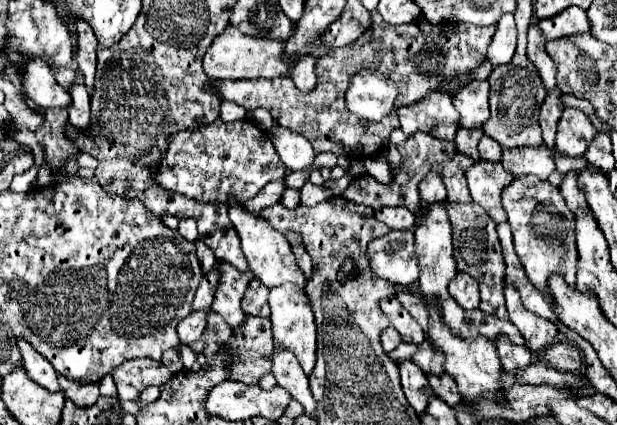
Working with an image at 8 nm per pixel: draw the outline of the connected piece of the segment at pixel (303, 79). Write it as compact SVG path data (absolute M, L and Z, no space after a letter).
M302 57L296 67L292 69L292 81L300 91L312 91L316 87L316 71L314 71L314 59L312 57Z

